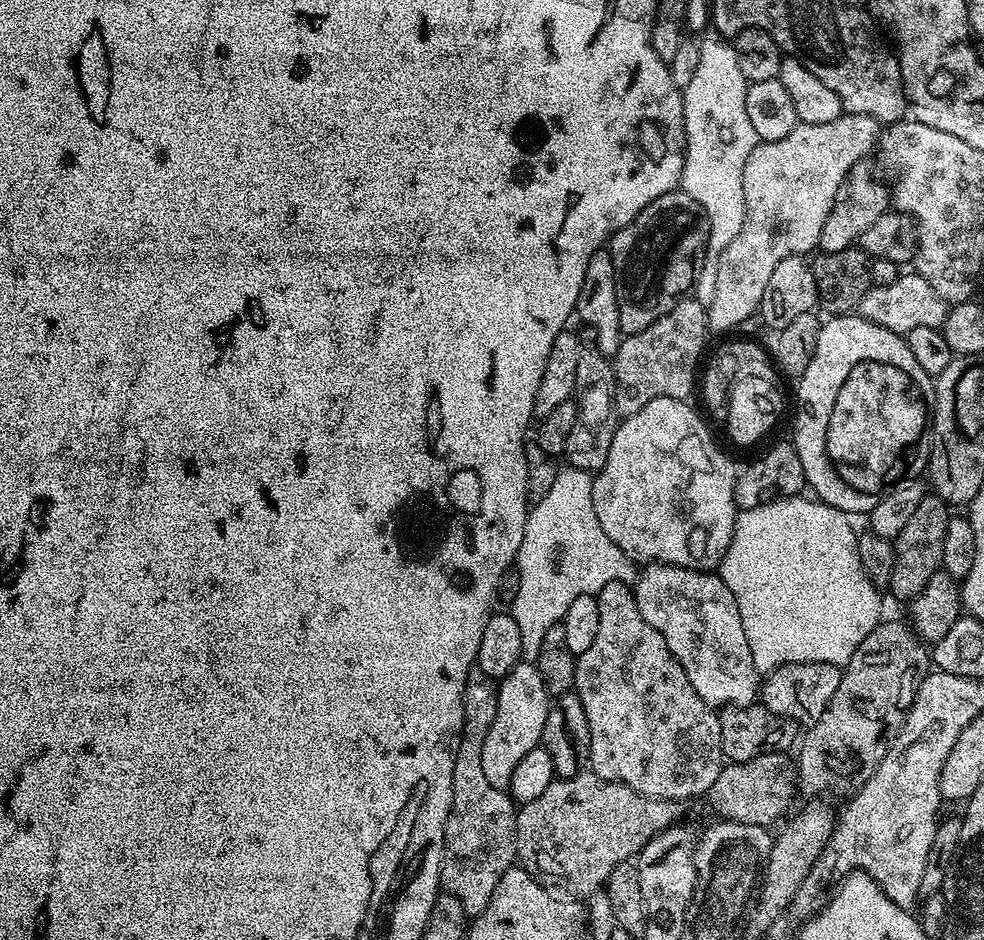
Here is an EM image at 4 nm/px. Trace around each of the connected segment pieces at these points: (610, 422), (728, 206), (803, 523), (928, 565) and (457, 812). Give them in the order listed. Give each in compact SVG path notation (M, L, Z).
M585 327L583 331L579 333L580 357L576 379L577 385L582 387L576 400L574 430L570 430L570 438L566 438L563 459L573 468L595 474L606 466L606 458L610 455L610 442L616 433L616 370L609 357L596 347L596 331L589 327Z
M708 30L699 37L700 57L694 70L690 86L682 90L684 97L684 169L680 175L679 187L694 202L698 202L700 212L706 217L708 226L708 251L712 254L723 252L724 248L738 238L744 221L744 195L742 194L742 170L746 170L746 158L757 146L754 126L750 126L750 117L746 114L746 90L749 82L738 66L736 51L731 43L715 30Z
M807 495L785 496L779 500L772 500L769 504L763 504L757 508L745 508L737 515L736 525L732 531L732 541L726 550L726 554L720 559L718 575L724 579L724 584L730 586L734 598L738 602L738 614L742 614L742 630L746 630L746 642L750 642L750 654L754 658L756 671L761 674L772 672L784 664L834 664L843 666L848 659L858 650L862 638L870 634L882 619L880 613L880 596L876 585L870 582L870 578L862 570L862 562L858 558L856 542L857 529L852 529L849 513L832 508L819 498L807 500Z
M925 494L922 502L914 509L914 514L906 521L906 526L896 536L894 541L896 553L894 554L894 570L888 583L890 592L898 599L910 602L934 578L936 572L941 571L944 559L942 558L942 546L946 546L946 526L950 519L949 505L944 499L935 494Z
M474 666L466 678L464 687L464 728L460 732L460 745L456 747L454 758L454 778L452 779L452 805L444 831L444 857L440 863L440 882L445 893L452 896L459 904L463 915L475 918L486 910L494 886L502 874L513 867L516 855L516 814L517 805L512 805L509 793L490 786L489 780L482 771L482 746L490 726L494 723L498 710L497 681L488 677L480 668Z

